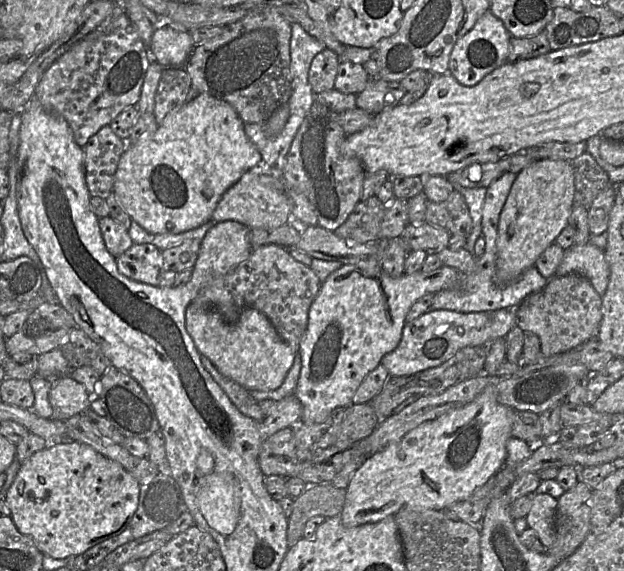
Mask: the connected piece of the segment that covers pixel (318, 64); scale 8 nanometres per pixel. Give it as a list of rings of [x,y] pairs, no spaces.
[[[324,49],[313,58],[308,82],[314,93],[319,94],[334,88],[339,67],[339,56],[330,49]]]

